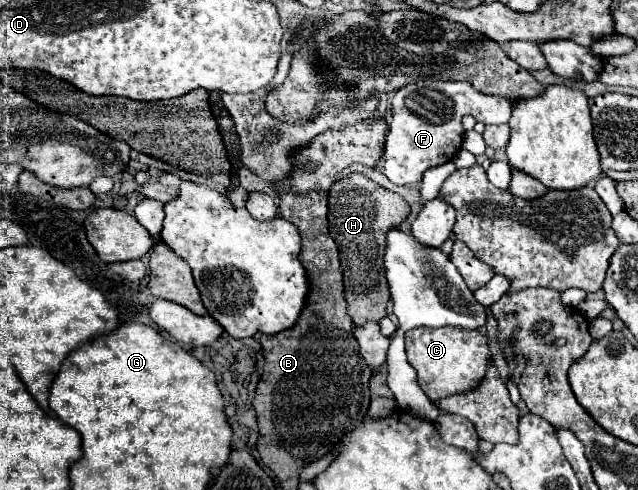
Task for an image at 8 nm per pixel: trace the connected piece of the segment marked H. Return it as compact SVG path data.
M350 174L330 188L328 208L330 236L338 244L344 270L344 296L348 302L348 316L352 318L354 326L378 322L386 316L386 306L390 300L390 290L384 274L386 234L408 218L410 206L402 196L378 186L364 174Z

